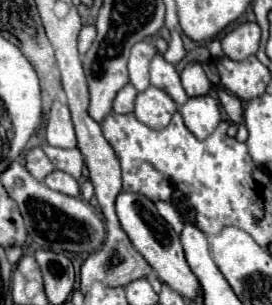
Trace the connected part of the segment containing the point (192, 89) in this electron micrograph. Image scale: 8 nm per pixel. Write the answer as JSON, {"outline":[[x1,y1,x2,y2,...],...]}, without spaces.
{"outline":[[189,62,185,70,181,72,183,88,189,96,203,96,211,92,211,82,203,72,203,66,199,62]]}

